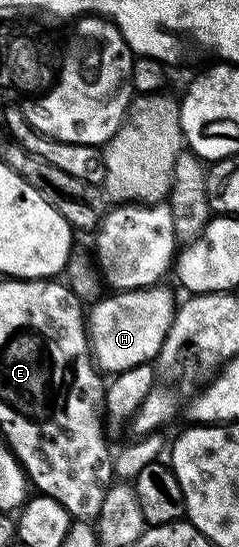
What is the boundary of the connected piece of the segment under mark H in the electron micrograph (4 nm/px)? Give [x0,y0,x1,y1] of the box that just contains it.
[86,284,177,375]

